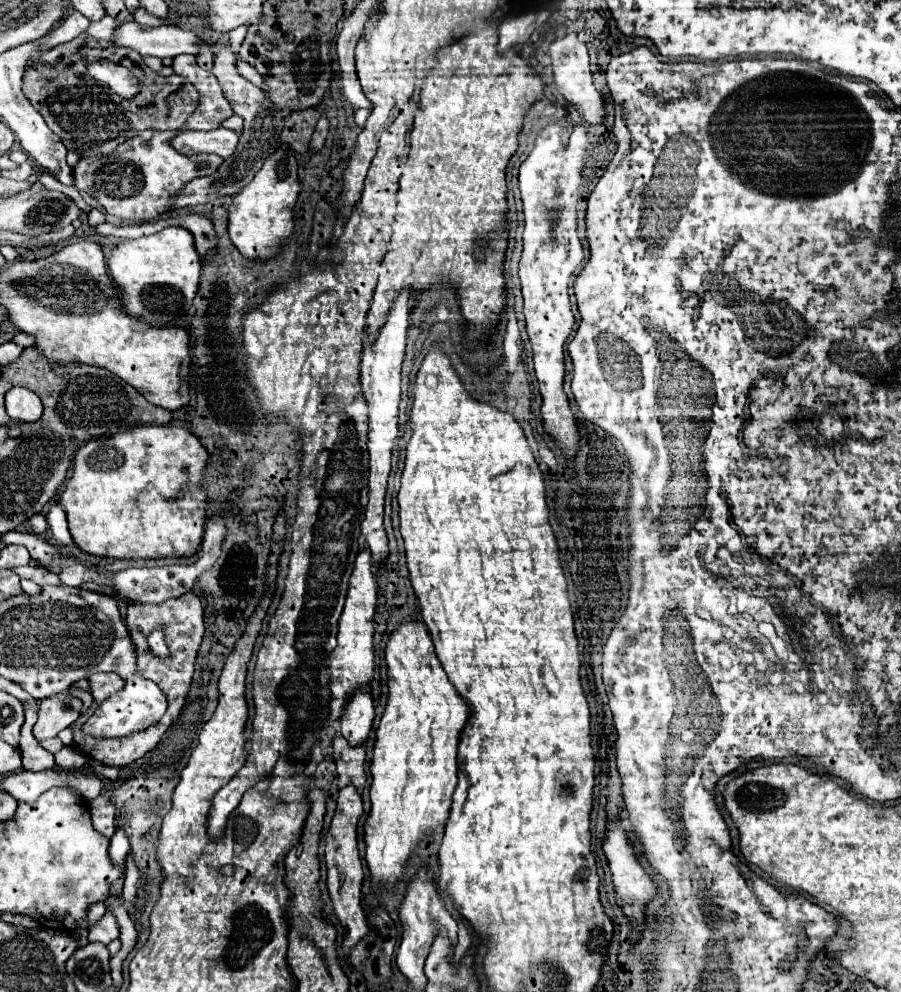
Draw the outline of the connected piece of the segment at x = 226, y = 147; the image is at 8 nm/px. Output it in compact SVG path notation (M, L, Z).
M217 128L217 130L209 130L209 132L181 132L177 138L173 138L173 148L177 148L177 152L193 156L199 152L213 152L221 158L229 158L235 152L235 144L237 144L237 136L233 130L227 128Z

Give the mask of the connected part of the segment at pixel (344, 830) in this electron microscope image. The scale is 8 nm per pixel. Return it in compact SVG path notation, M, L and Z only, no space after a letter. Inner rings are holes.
M347 786L339 792L337 810L331 822L331 828L325 838L325 860L327 860L327 888L333 900L335 914L345 928L343 950L349 954L351 948L367 934L367 918L361 908L361 884L363 884L363 866L357 852L357 822L363 814L361 796L353 786Z

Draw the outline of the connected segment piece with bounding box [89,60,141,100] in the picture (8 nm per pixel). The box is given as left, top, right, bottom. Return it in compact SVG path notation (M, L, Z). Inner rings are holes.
M97 60L89 62L89 74L101 82L107 84L111 90L115 90L121 98L131 100L139 94L139 80L121 64L115 64L111 60Z

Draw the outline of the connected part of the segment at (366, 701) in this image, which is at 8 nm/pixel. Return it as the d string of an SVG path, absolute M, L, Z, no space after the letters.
M357 690L353 692L353 696L349 696L347 702L349 704L345 706L345 714L341 716L341 722L339 722L341 734L345 736L349 746L365 744L375 718L371 696L365 690Z

